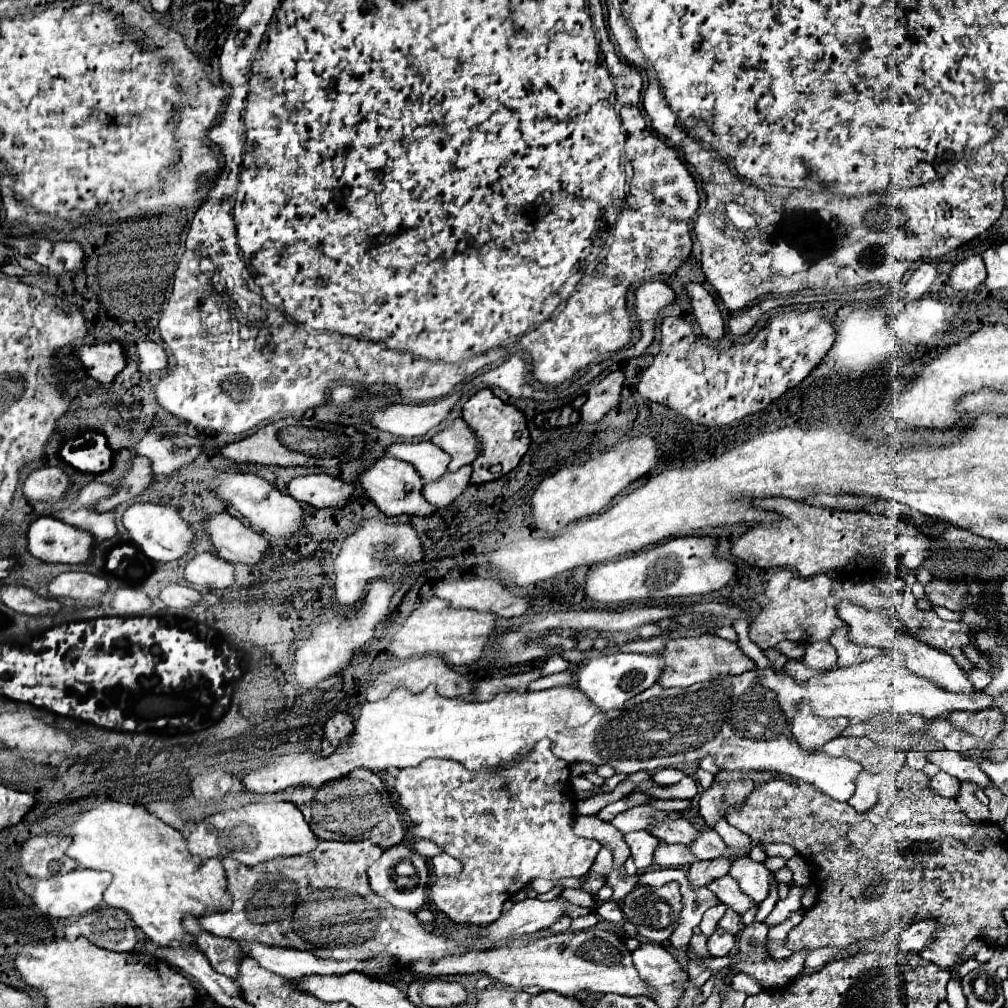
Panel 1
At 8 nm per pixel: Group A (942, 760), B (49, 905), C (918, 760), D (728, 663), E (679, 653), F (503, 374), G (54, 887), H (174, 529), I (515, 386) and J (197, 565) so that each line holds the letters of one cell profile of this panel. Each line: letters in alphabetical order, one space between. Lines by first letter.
A
B G
C
D E
F I
H
J

